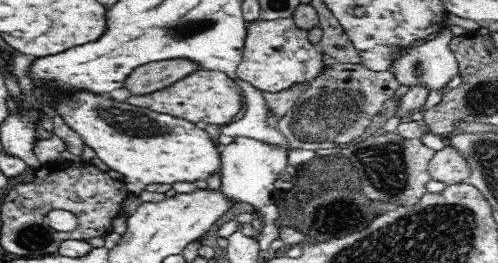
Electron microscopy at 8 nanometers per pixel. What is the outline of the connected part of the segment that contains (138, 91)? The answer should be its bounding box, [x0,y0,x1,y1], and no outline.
[124,59,201,95]

